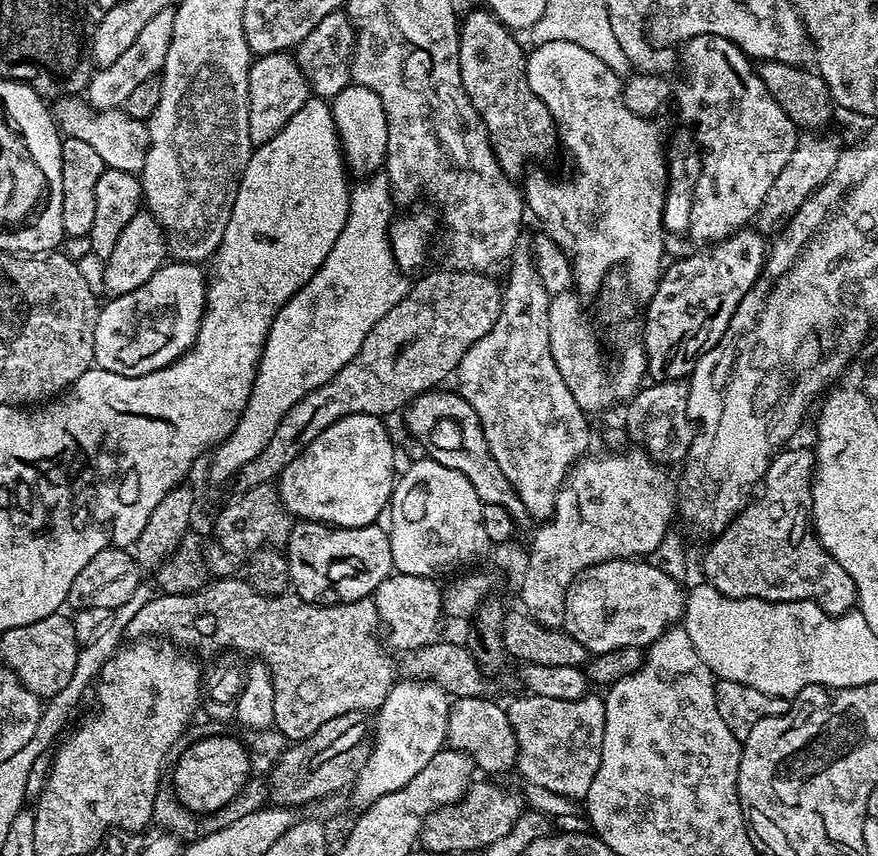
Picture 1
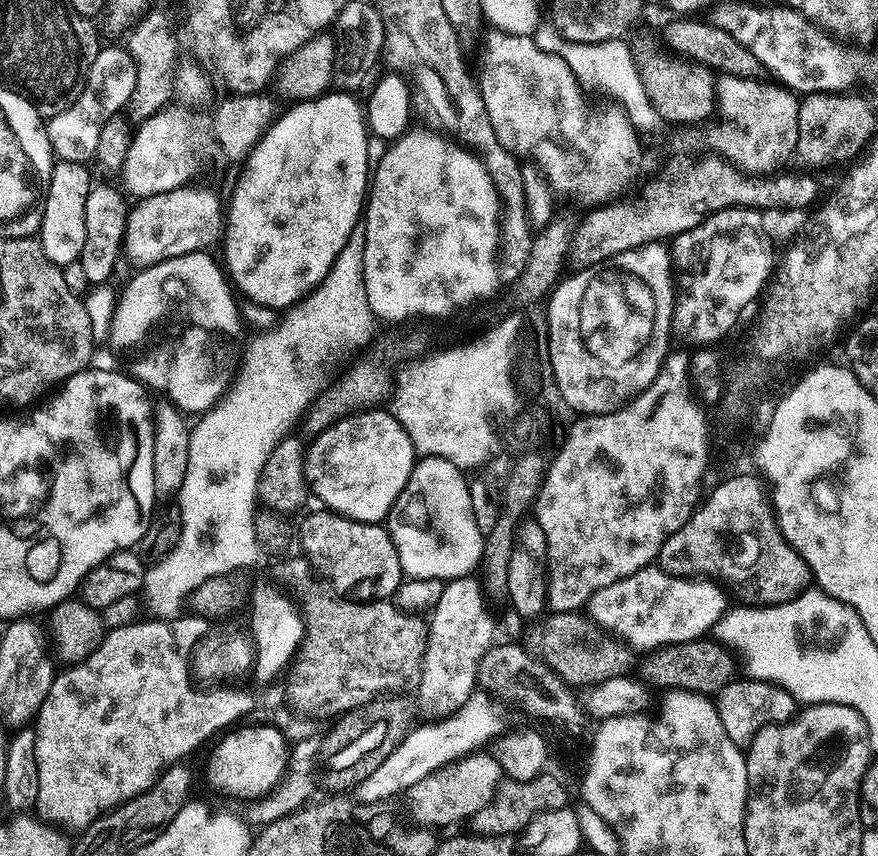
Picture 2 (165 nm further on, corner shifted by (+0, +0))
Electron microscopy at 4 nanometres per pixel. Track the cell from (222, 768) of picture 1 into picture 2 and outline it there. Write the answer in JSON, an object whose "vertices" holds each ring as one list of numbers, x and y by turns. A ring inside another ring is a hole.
{"vertices":[[271,723,247,724,225,731,211,745,212,753,208,756,209,782,222,795,233,796,236,802,260,800,273,792,287,770,290,749,289,741,284,741,285,733]]}

